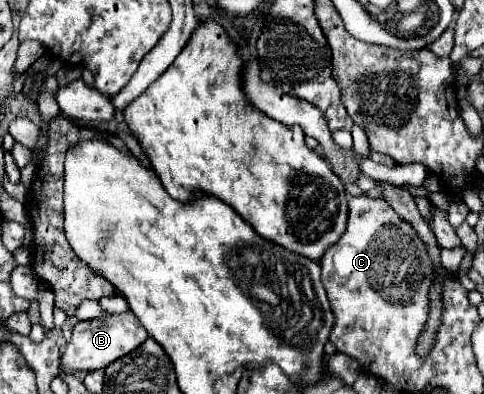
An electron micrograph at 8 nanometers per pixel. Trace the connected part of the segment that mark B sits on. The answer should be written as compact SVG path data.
M131 311L125 313L107 313L103 319L89 319L79 321L73 327L71 341L67 343L67 351L61 357L61 369L69 371L93 371L93 369L105 369L113 359L119 359L121 355L127 355L143 339L147 339L147 331L137 323L137 317Z

